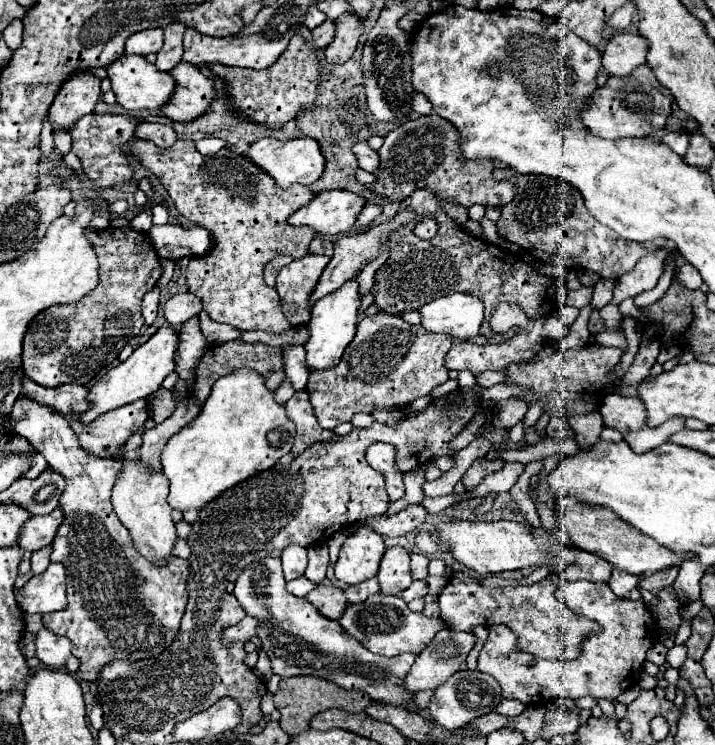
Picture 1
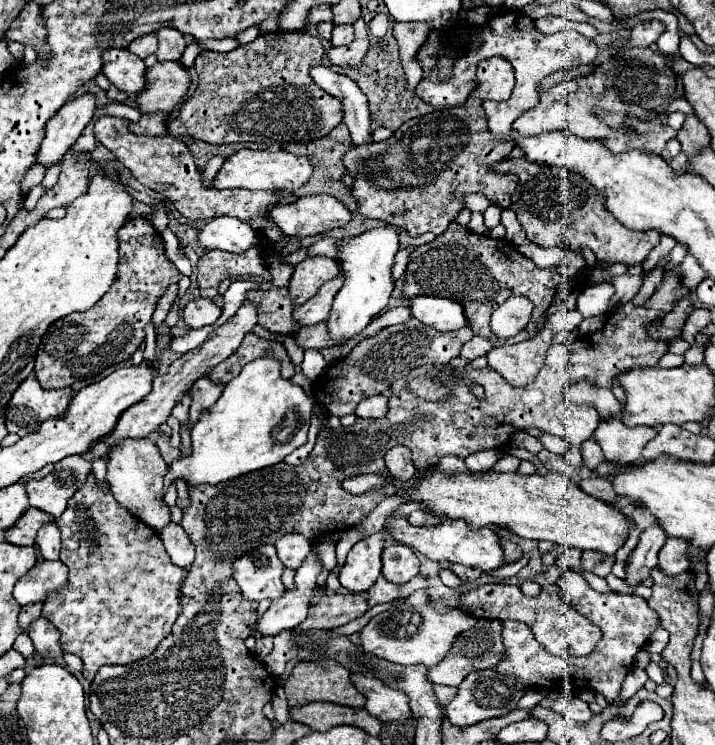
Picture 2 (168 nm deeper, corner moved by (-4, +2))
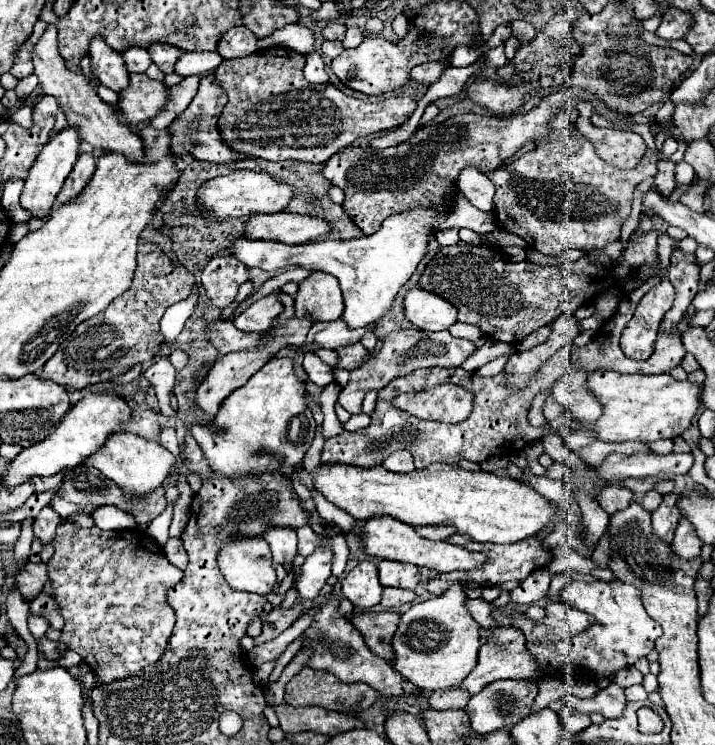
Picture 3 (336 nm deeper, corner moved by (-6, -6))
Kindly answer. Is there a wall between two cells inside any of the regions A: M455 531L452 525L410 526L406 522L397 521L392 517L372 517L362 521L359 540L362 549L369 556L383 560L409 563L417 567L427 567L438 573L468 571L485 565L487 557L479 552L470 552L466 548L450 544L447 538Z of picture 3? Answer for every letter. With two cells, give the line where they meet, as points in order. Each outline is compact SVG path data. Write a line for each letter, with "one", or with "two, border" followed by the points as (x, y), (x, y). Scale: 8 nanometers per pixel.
A: two, border (415, 527), (414, 529), (423, 537), (445, 541)

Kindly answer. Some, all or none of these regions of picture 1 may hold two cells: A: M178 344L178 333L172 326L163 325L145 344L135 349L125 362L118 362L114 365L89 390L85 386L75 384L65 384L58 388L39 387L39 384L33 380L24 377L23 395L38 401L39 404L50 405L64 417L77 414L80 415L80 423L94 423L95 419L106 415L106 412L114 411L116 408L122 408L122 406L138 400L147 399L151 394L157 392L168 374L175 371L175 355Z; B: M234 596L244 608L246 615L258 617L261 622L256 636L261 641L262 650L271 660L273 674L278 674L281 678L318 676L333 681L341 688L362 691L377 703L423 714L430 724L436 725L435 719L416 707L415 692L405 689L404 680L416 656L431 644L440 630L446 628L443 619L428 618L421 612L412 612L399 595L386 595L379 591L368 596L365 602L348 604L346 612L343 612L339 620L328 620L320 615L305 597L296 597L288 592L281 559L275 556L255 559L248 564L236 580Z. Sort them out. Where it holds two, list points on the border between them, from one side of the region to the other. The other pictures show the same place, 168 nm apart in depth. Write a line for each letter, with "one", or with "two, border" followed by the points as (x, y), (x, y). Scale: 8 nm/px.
A: two, border (88, 390), (85, 396), (87, 407), (79, 414)
B: two, border (335, 621), (369, 651), (387, 657), (406, 652), (410, 652), (415, 656)

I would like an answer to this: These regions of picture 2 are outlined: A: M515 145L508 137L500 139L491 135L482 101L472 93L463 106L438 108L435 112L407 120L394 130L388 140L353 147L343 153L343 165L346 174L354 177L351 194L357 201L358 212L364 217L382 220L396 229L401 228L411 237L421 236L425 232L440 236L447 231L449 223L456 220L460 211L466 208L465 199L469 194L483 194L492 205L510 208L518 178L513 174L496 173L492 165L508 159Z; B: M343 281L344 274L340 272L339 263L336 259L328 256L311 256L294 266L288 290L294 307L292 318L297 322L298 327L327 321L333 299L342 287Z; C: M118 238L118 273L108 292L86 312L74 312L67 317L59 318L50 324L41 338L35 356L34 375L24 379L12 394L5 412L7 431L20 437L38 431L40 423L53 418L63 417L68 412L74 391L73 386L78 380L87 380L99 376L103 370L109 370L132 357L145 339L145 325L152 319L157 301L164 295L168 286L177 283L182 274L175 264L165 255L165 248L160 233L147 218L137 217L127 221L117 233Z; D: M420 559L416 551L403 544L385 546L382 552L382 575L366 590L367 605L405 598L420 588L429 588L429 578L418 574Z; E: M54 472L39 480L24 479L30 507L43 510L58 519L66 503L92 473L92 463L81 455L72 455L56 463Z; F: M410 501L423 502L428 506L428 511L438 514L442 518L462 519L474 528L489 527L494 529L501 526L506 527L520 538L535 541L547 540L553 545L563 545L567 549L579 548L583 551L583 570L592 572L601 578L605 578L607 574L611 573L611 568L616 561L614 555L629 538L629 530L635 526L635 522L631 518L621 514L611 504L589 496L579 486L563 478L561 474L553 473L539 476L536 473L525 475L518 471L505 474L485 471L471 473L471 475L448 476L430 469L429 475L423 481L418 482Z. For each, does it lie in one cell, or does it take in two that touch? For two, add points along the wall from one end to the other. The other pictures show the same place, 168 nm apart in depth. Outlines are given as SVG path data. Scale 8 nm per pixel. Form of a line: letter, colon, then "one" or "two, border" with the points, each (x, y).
A: one
B: two, border (340, 273), (325, 281), (311, 297), (294, 308)
C: two, border (33, 376), (45, 389), (54, 389), (60, 386), (69, 387)
D: two, border (382, 574), (388, 581), (395, 584), (405, 583), (417, 574)
E: one
F: two, border (583, 551), (598, 550), (613, 556)

